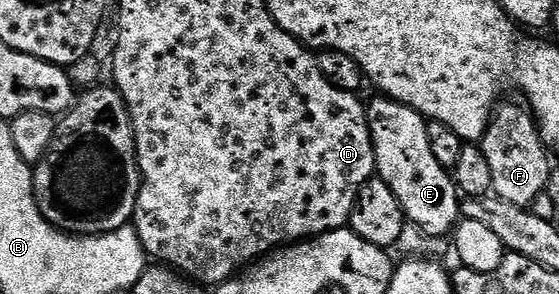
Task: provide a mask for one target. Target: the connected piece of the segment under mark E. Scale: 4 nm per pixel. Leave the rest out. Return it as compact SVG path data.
M376 98L367 103L376 174L387 181L391 193L399 197L408 222L436 239L448 236L462 218L463 199L452 174L435 158L427 137L429 123L424 115L399 101Z

